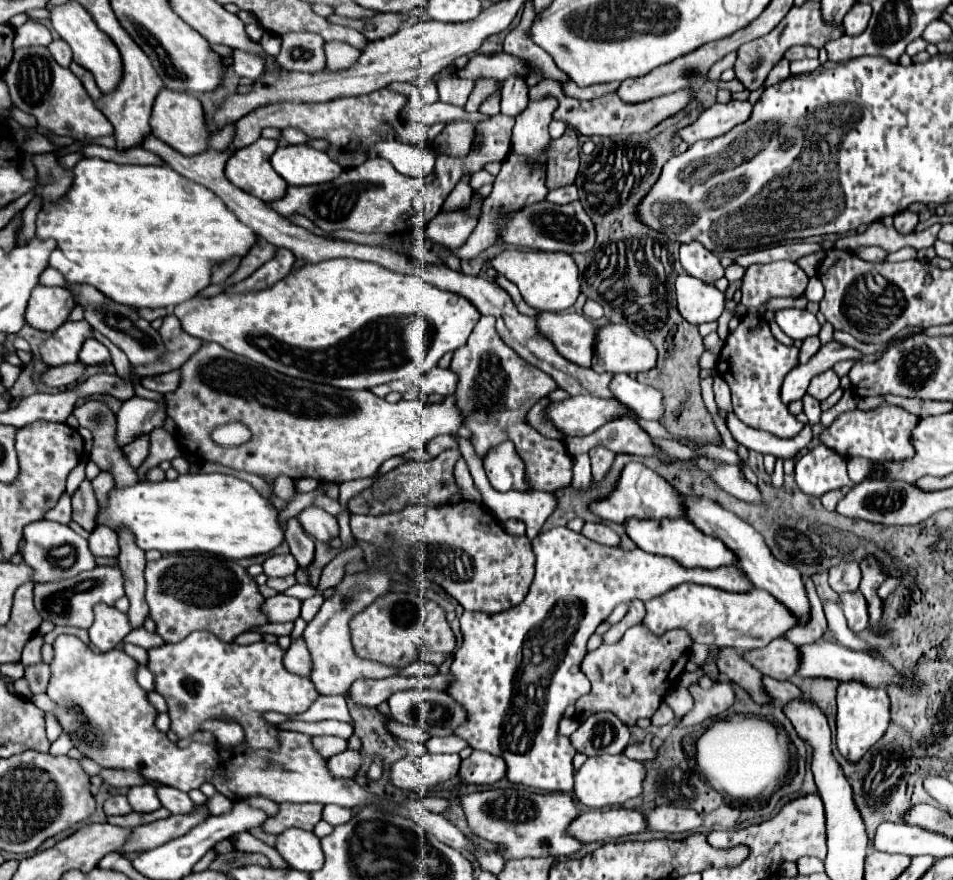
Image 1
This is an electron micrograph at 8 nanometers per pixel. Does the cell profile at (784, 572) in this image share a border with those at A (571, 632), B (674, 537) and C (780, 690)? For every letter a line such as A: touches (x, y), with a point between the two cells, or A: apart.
A: touches (747, 578)
B: touches (717, 538)
C: apart

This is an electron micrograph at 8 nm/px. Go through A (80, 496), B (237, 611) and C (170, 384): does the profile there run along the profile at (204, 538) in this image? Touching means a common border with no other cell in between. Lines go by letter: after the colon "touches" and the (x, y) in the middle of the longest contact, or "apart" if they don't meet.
A: touches (94, 515)
B: touches (199, 551)
C: apart

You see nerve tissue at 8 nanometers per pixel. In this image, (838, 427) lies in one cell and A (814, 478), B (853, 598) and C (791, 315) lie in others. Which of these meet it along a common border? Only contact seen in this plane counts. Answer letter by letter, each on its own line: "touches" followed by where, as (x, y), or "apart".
A: touches (834, 450)
B: apart
C: apart

